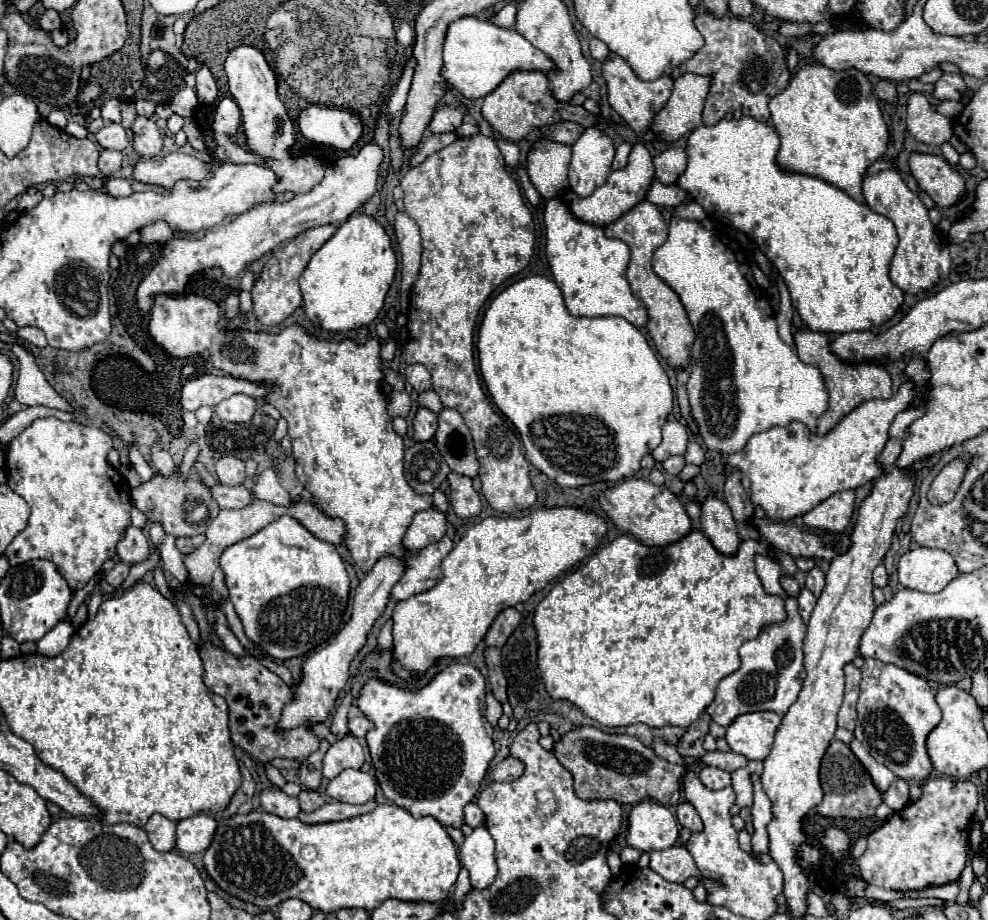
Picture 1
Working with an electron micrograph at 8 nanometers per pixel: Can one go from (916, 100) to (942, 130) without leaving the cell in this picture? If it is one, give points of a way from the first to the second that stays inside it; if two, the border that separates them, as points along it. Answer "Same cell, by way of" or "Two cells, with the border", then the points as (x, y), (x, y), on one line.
Same cell, by way of (927, 116)

